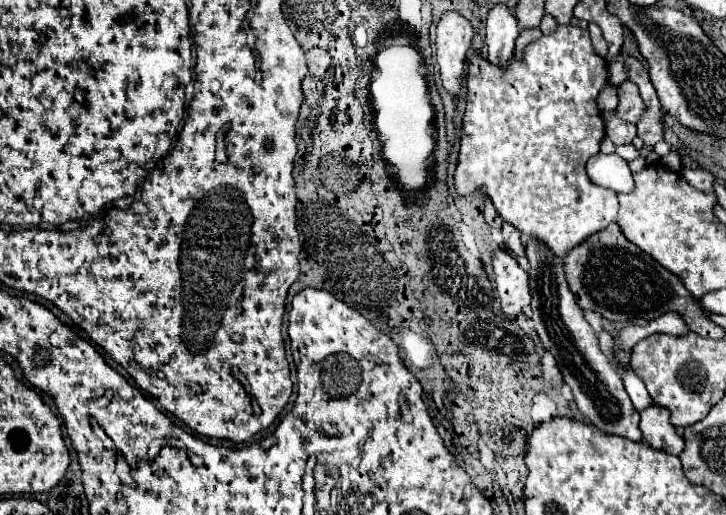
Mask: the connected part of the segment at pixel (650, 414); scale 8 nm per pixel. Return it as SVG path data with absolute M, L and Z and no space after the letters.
M649 403L641 411L641 423L643 439L651 447L661 447L669 455L679 455L683 451L683 437L677 435L677 429L671 423L671 413L665 407L659 407L657 403Z

